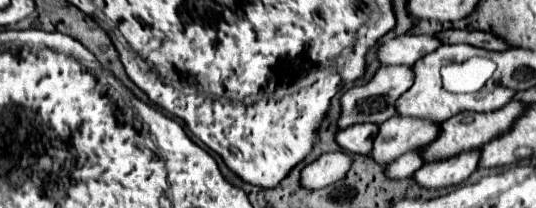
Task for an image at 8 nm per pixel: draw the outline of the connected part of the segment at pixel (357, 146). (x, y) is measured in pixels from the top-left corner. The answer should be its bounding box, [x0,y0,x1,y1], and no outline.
[336,123,378,155]

